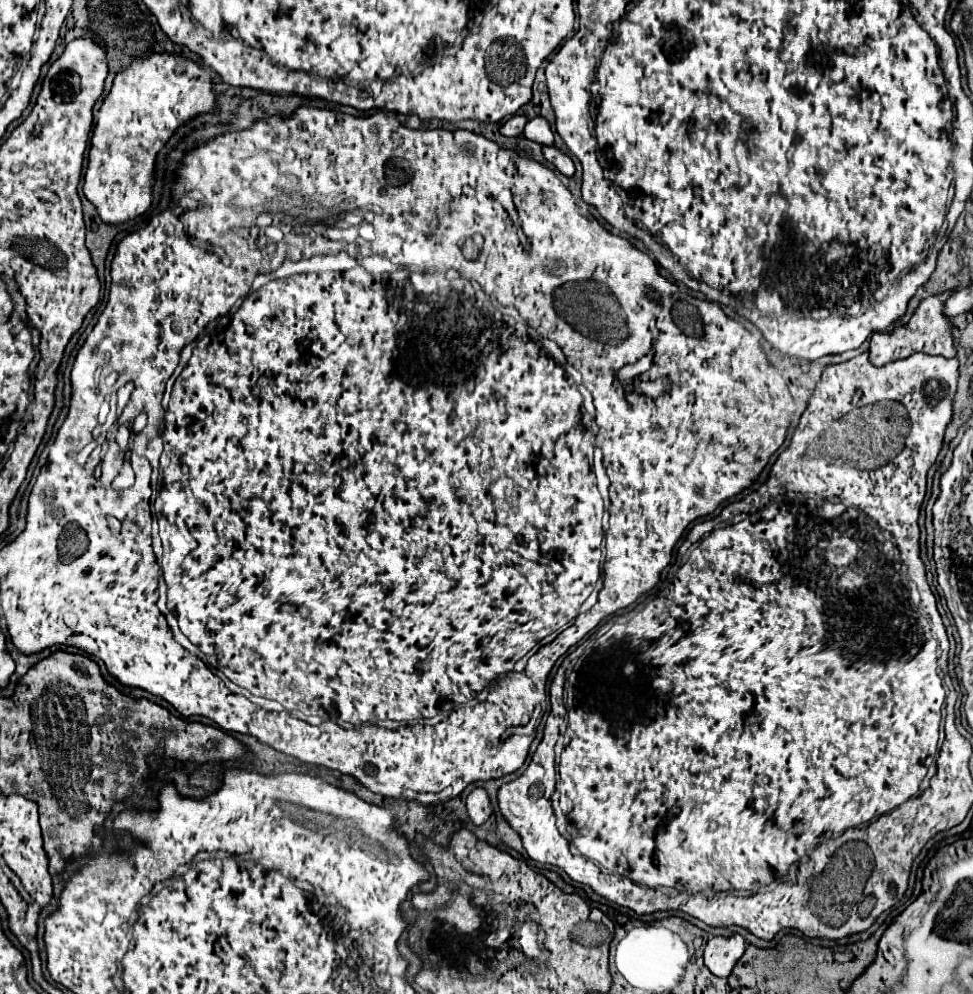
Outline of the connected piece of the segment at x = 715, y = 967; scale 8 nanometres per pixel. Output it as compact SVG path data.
M741 934L731 936L713 936L705 946L705 966L719 978L731 974L735 962L745 952L745 938Z

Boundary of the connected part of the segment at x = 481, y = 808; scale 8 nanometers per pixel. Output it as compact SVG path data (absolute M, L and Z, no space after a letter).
M473 788L473 792L467 796L467 814L469 818L479 826L491 816L493 808L489 802L489 796L485 788Z

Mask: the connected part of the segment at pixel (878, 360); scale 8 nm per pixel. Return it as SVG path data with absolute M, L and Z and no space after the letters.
M947 290L943 294L935 294L931 298L921 300L915 314L907 324L897 324L889 332L875 332L871 336L871 348L869 348L869 362L873 366L885 366L893 360L909 358L915 352L927 352L927 354L941 354L945 358L953 358L957 354L955 340L953 340L953 322L951 318L945 318L945 298L951 298L951 294L957 290Z

